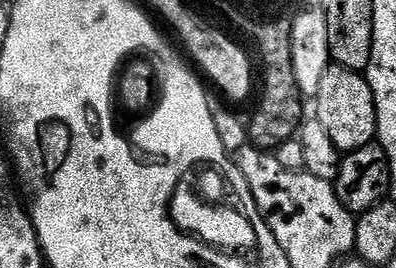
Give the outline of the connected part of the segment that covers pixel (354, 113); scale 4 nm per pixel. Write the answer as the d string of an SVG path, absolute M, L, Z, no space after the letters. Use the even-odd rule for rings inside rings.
M328 66L321 74L313 103L315 103L314 119L319 120L325 134L332 140L338 153L356 152L358 148L368 147L376 139L375 99L369 90L366 79L358 71Z

